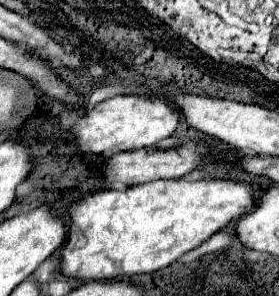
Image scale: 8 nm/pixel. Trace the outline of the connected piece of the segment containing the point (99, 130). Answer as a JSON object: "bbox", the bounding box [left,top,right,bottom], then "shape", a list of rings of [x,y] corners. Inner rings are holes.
{"bbox":[74,95,180,157],"shape":[[[118,95],[86,111],[84,117],[78,119],[74,135],[84,153],[110,157],[116,149],[132,151],[160,143],[178,129],[180,117],[180,109],[176,109],[164,95]]]}

